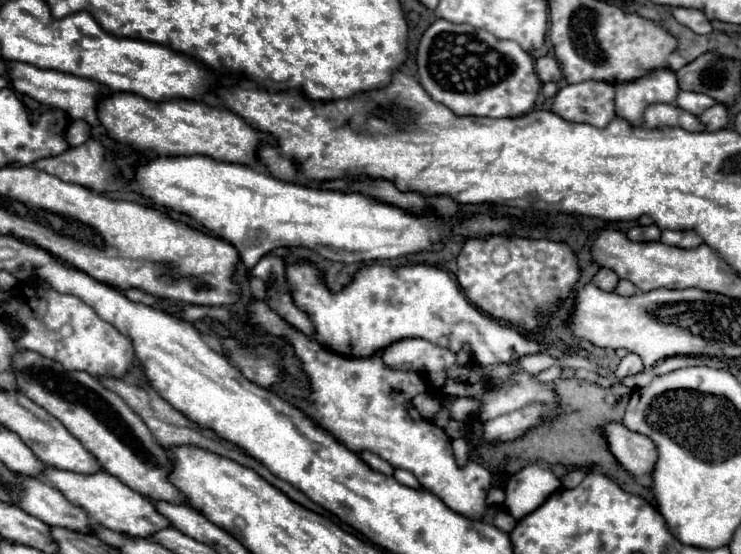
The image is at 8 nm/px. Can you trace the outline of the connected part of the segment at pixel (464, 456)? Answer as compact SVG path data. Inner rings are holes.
M454 439L452 441L452 447L454 447L454 455L456 455L458 463L460 465L466 463L468 461L468 445L466 445L466 441L464 439Z

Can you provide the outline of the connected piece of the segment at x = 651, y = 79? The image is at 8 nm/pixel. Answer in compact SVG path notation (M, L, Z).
M652 69L640 79L616 85L616 115L640 125L640 117L650 103L672 103L680 87L670 69Z

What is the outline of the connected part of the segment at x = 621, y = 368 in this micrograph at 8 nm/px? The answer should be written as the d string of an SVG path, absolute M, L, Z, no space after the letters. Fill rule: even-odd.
M628 353L628 355L620 361L620 365L614 369L614 379L616 379L616 381L624 381L624 377L636 375L636 373L640 373L642 369L644 369L642 359L640 359L638 355L634 355L634 353Z

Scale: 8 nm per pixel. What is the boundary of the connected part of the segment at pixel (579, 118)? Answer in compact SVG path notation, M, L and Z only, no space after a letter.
M604 81L566 85L554 95L552 113L566 121L606 127L614 117L614 85Z

